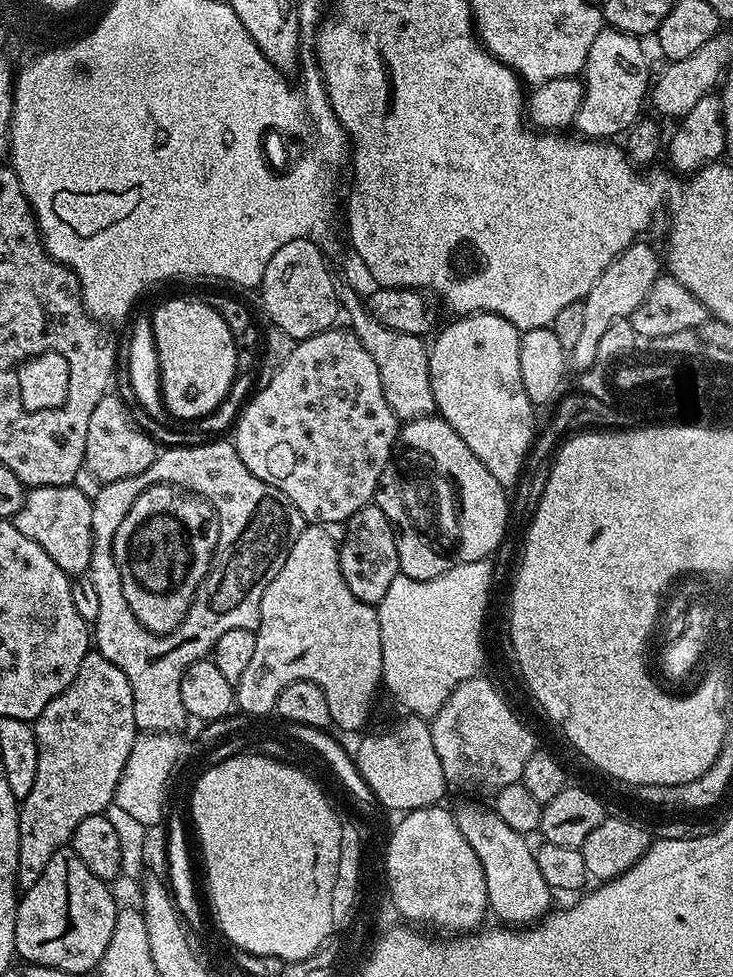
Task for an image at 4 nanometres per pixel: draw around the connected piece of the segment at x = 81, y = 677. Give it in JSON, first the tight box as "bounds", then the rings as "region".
{"bounds":[16,650,138,889],"region":[[[90,650],[82,660],[74,681],[47,704],[34,727],[38,742],[38,774],[34,774],[34,787],[30,789],[30,794],[26,794],[19,805],[16,882],[21,889],[38,882],[42,870],[46,870],[46,862],[50,862],[53,854],[71,841],[82,818],[101,815],[104,807],[115,801],[116,787],[126,770],[130,750],[138,735],[134,722],[133,687],[114,662],[101,656],[100,652]]]}

